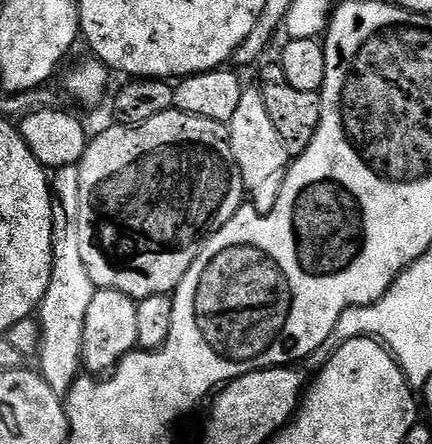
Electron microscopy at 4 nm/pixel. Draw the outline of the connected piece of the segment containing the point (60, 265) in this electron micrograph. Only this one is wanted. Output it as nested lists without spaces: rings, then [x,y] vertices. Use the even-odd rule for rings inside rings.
[[[60,203],[52,206],[52,268],[50,285],[46,296],[40,302],[38,321],[40,323],[39,373],[44,375],[54,394],[61,398],[67,394],[82,370],[81,344],[85,328],[86,311],[95,294],[95,286],[83,263],[79,251],[78,228],[75,219],[70,218]]]

